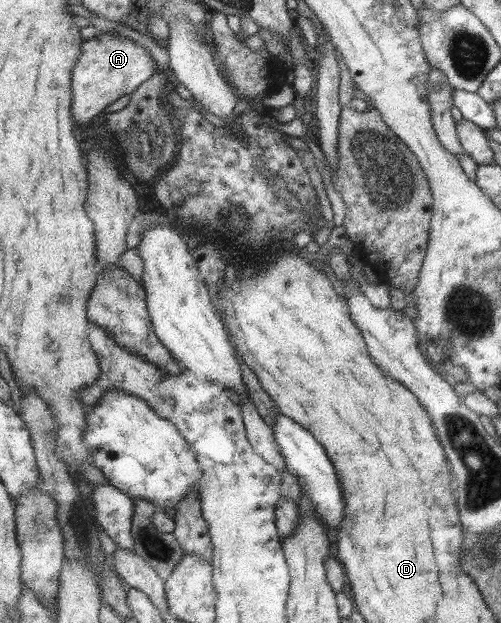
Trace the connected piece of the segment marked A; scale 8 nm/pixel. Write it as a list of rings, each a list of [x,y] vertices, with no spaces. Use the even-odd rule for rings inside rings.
[[[99,32],[89,40],[82,41],[82,53],[77,55],[76,63],[70,77],[72,99],[70,103],[71,112],[74,113],[74,121],[78,122],[80,128],[86,127],[97,118],[103,116],[103,109],[107,105],[114,103],[121,96],[132,94],[142,83],[145,83],[157,67],[150,57],[148,50],[128,39],[120,36],[116,32]]]

